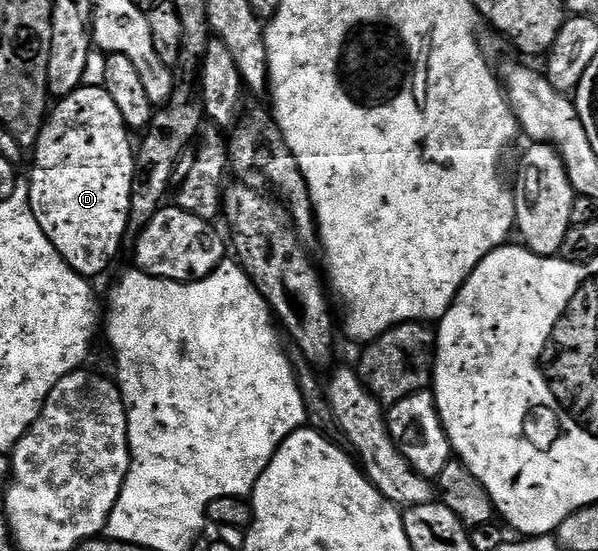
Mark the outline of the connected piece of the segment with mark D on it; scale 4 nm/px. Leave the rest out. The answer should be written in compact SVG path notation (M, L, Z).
M80 86L48 112L32 152L33 172L27 176L31 213L35 213L39 229L47 233L47 241L55 245L59 257L86 277L101 275L112 265L129 231L131 189L133 177L137 174L135 143L129 140L129 135L131 131L123 121L123 113L119 113L119 105L115 105L104 86Z

